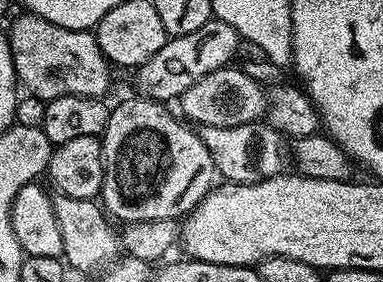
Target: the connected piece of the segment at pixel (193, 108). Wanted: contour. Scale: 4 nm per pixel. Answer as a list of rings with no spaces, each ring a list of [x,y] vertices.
[[[235,65],[223,66],[210,72],[198,84],[192,85],[178,100],[183,117],[198,126],[214,128],[234,128],[238,124],[250,124],[261,121],[266,114],[266,90],[263,85],[246,76]]]

